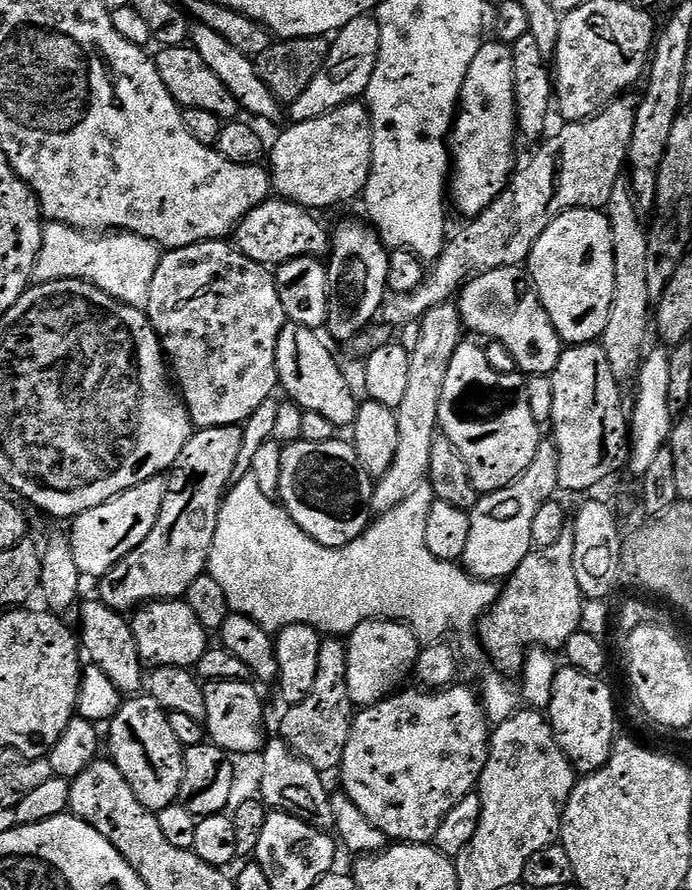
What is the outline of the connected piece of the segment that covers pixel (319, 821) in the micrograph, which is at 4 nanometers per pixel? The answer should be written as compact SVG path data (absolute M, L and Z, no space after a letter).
M283 738L269 739L262 749L262 757L264 761L260 764L260 793L259 799L264 802L269 809L288 812L292 816L296 816L300 820L305 820L310 826L332 830L336 827L336 819L334 818L334 806L332 805L333 793L328 792L328 788L324 785L325 777L314 766L310 766L310 762L303 760L299 754L287 744Z

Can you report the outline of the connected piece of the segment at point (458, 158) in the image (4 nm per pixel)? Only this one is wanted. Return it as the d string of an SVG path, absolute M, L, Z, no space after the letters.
M485 42L478 54L474 54L470 70L466 70L466 82L462 82L460 103L450 133L450 200L456 203L464 218L482 215L507 188L518 168L516 136L512 49L499 42Z

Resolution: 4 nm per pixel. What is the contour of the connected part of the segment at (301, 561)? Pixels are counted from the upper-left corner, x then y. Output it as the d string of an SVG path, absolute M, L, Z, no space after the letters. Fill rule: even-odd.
M242 476L224 497L206 572L218 578L222 590L226 590L231 611L253 616L273 634L287 624L308 624L329 637L344 638L367 620L399 620L415 632L421 645L438 644L448 631L477 625L480 617L496 604L500 588L495 581L469 576L459 563L439 560L430 554L430 546L426 546L426 518L430 518L433 499L431 487L418 487L398 506L373 519L357 540L344 548L327 548L302 531L276 500L266 498L252 476Z

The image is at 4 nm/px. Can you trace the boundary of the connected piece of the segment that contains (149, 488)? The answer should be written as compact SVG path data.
M158 475L102 502L102 506L94 506L74 517L70 539L74 546L74 562L78 562L81 577L105 576L115 564L126 558L126 554L130 554L130 550L146 542L146 534L150 534L154 522L158 522L158 510L162 510L167 489L167 479Z

